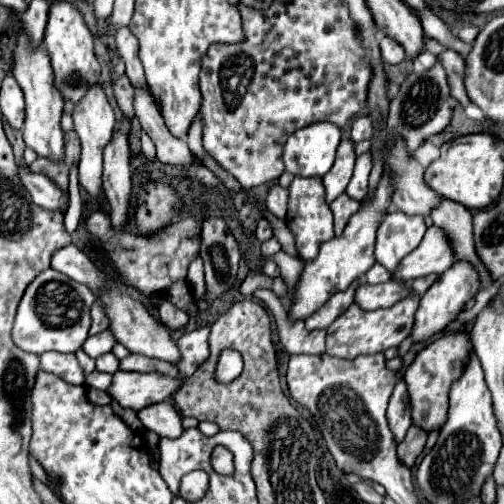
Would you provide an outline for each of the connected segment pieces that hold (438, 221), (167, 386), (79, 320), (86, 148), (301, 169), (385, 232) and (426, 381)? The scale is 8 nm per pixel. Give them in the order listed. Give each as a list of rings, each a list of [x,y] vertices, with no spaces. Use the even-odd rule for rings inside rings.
[[[442,200],[436,210],[432,210],[432,222],[436,228],[442,228],[446,238],[452,242],[454,262],[468,262],[480,274],[480,290],[488,288],[494,280],[490,272],[482,266],[478,252],[474,250],[474,232],[472,232],[472,212],[458,202]]]
[[[118,370],[112,376],[108,394],[124,408],[132,408],[134,412],[138,412],[144,406],[164,402],[178,390],[178,386],[182,386],[180,380],[164,378],[158,372],[142,374],[142,372]]]
[[[46,268],[30,282],[22,296],[12,330],[12,340],[16,342],[16,346],[32,354],[42,354],[48,350],[76,352],[88,338],[92,324],[90,306],[94,300],[94,292],[88,286],[66,278],[66,274],[54,268]]]
[[[94,84],[82,96],[82,100],[74,106],[72,118],[74,118],[74,130],[78,132],[78,136],[82,140],[82,160],[80,160],[80,166],[78,166],[80,186],[84,186],[86,192],[96,202],[100,202],[100,196],[102,196],[102,150],[110,142],[112,132],[114,132],[114,110],[108,104],[108,98],[106,98],[100,84]]]
[[[314,122],[296,130],[284,146],[286,170],[294,176],[324,176],[336,156],[340,128],[330,122]]]
[[[390,212],[378,228],[376,262],[390,272],[396,270],[400,260],[410,254],[422,242],[426,224],[422,216],[408,216],[402,212]]]
[[[448,334],[430,342],[422,352],[418,352],[418,356],[414,358],[414,362],[408,366],[404,374],[414,426],[420,426],[422,430],[428,430],[428,432],[444,426],[448,416],[450,384],[462,376],[470,350],[472,350],[472,342],[468,334]]]

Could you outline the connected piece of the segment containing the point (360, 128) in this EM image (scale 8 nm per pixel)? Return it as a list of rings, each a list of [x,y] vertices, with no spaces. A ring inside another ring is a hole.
[[[362,116],[362,118],[358,118],[358,120],[354,120],[354,124],[352,124],[352,140],[354,142],[360,142],[360,140],[370,140],[372,138],[372,122],[370,122],[370,118],[368,116]]]

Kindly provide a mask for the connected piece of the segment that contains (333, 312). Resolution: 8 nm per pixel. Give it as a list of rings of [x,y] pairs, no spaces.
[[[348,286],[344,292],[334,294],[334,298],[330,298],[330,302],[326,302],[322,310],[318,310],[318,314],[310,314],[310,318],[306,318],[306,328],[308,330],[328,328],[352,302],[354,302],[354,286]]]

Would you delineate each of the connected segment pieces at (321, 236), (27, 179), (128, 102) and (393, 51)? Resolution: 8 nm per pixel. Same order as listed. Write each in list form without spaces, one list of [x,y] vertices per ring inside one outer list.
[[[294,178],[294,182],[290,184],[286,222],[288,222],[288,228],[296,236],[296,248],[304,262],[312,260],[318,254],[320,244],[334,236],[332,210],[324,200],[326,200],[326,194],[324,194],[324,186],[322,186],[322,178]]]
[[[20,166],[20,178],[22,178],[26,190],[32,194],[34,204],[38,204],[46,210],[58,210],[62,214],[66,212],[70,200],[68,200],[68,194],[62,192],[62,188],[56,182],[52,182],[44,174],[30,172],[26,166]]]
[[[128,76],[112,78],[112,90],[124,118],[134,118],[134,86]]]
[[[380,38],[380,54],[386,64],[400,64],[404,60],[404,50],[398,42],[394,42],[394,38]]]

